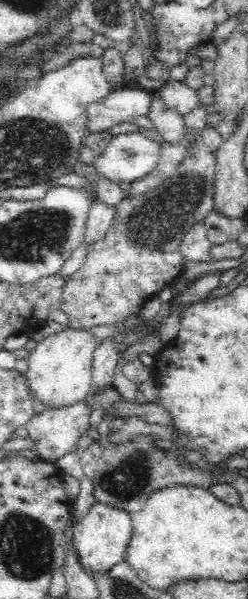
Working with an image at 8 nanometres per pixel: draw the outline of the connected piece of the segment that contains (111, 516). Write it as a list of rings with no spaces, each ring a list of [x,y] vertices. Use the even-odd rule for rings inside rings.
[[[96,503],[80,522],[73,526],[72,545],[76,549],[77,560],[90,575],[94,572],[108,572],[120,561],[125,560],[126,548],[132,538],[132,516],[124,510]]]

